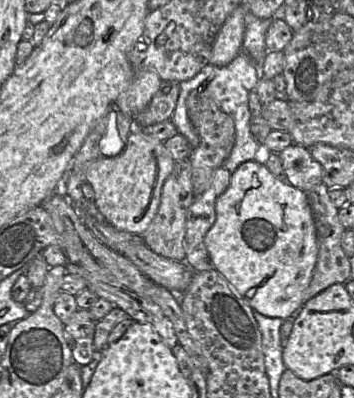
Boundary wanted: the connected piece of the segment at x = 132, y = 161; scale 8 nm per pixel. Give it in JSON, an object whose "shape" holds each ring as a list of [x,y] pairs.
{"shape":[[[134,129],[119,154],[103,155],[87,165],[85,181],[93,186],[95,204],[108,224],[121,231],[143,234],[156,215],[163,183],[174,165],[175,161],[162,141]]]}

